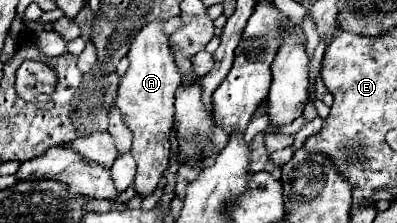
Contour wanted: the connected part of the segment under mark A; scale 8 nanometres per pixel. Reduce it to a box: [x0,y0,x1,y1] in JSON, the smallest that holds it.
[116,21,182,197]

